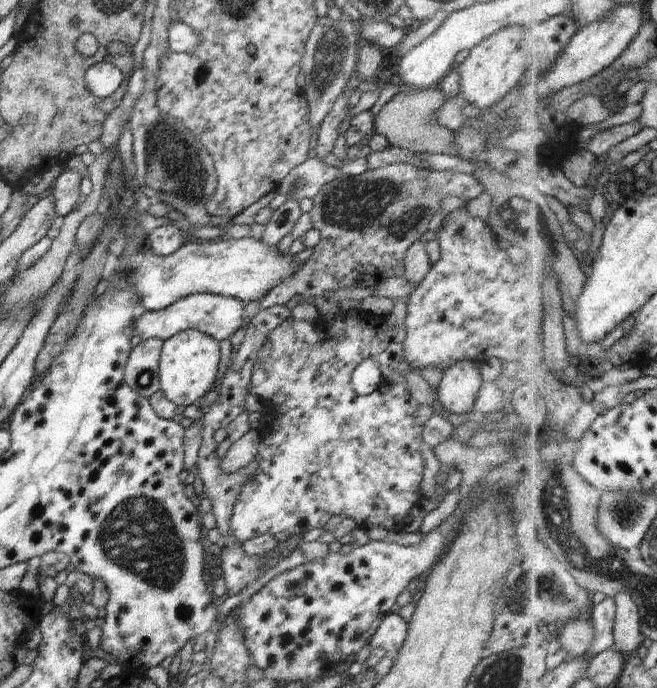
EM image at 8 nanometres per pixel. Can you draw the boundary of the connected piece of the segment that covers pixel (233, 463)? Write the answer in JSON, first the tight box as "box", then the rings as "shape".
{"box":[221,429,260,473],"shape":[[[250,429],[242,438],[234,441],[221,461],[225,473],[235,473],[255,460],[260,440],[258,430]]]}

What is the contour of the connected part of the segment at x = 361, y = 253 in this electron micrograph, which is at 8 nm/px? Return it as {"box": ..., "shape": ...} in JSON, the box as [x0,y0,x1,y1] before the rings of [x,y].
{"box":[261,163,485,310],"shape":[[[396,163],[366,171],[355,177],[336,177],[324,185],[315,194],[313,208],[308,213],[312,224],[321,234],[320,242],[312,250],[312,255],[306,262],[286,280],[271,288],[262,298],[261,310],[276,304],[288,304],[296,294],[307,298],[318,298],[323,302],[328,290],[355,286],[366,288],[377,285],[390,277],[405,276],[404,257],[408,247],[428,232],[428,224],[436,212],[443,211],[440,203],[447,196],[458,196],[465,202],[475,199],[485,192],[483,184],[473,174],[459,171],[429,171],[417,166]]]}

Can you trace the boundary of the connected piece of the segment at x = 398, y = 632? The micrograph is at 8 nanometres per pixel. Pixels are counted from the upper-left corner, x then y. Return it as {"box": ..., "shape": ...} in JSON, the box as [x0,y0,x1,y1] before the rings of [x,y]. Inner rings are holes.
{"box":[368,613,408,652],"shape":[[[390,613],[384,617],[368,645],[371,649],[382,648],[388,652],[399,650],[406,638],[408,629],[407,623],[401,615]]]}

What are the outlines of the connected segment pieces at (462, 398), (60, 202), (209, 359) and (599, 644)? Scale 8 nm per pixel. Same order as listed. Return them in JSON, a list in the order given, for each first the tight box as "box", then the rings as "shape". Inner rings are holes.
[{"box":[437,360,482,412],"shape":[[[461,360],[452,363],[442,371],[437,399],[448,412],[472,412],[482,383],[479,367],[473,361]]]},{"box":[49,167,82,217],"shape":[[[65,167],[62,174],[52,182],[49,192],[55,198],[54,211],[57,215],[65,217],[75,210],[81,198],[81,180],[82,174]]]},{"box":[159,329,220,406],"shape":[[[188,329],[163,341],[159,356],[159,387],[176,406],[190,406],[200,400],[216,382],[220,368],[220,343],[210,335]]]},{"box":[586,597,617,660],"shape":[[[607,597],[599,605],[590,609],[589,616],[595,624],[597,634],[591,649],[586,653],[586,655],[591,656],[591,660],[601,652],[615,646],[615,622],[617,612],[617,600],[614,597]]]}]

